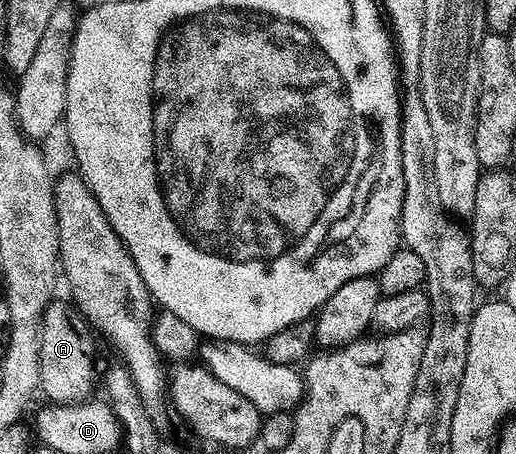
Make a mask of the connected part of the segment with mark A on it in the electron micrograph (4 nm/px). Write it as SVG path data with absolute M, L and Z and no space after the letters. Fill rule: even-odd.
M55 300L48 304L40 332L40 390L51 398L47 398L51 403L59 406L87 401L93 395L90 393L94 385L100 382L98 358L94 355L95 335L86 319L78 313L77 306L66 302Z

